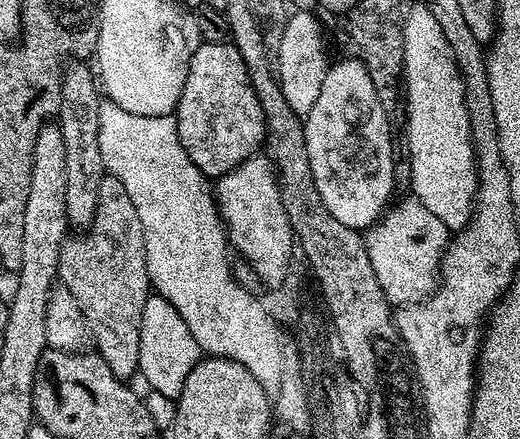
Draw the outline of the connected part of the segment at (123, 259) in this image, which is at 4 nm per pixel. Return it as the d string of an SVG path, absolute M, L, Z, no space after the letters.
M102 178L93 223L82 234L82 238L70 237L61 247L57 278L75 296L75 304L79 304L89 325L96 353L107 360L107 368L117 378L129 380L138 373L141 309L149 299L151 287L143 224L139 224L139 212L135 212L127 188L117 178Z

